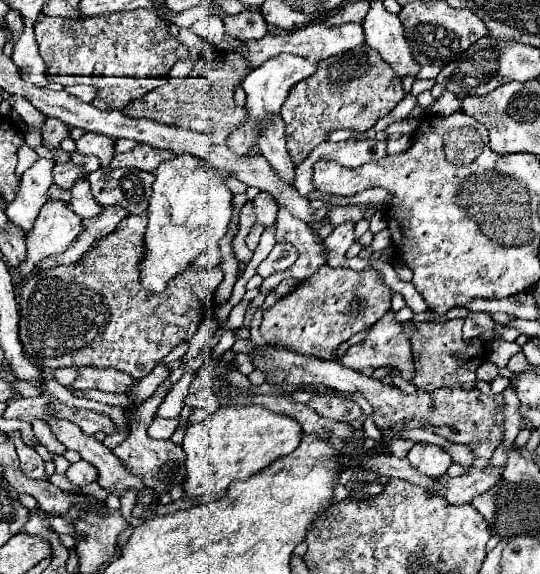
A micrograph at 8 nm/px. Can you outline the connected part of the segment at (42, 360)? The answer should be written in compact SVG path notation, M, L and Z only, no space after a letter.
M130 215L126 217L114 233L102 237L78 263L62 265L48 269L32 279L28 279L20 289L20 341L24 347L24 353L34 365L46 367L46 369L58 369L58 367L112 367L130 373L136 379L146 377L174 347L188 341L202 321L206 321L207 304L209 312L215 314L211 307L214 301L214 291L220 285L224 273L222 269L214 268L210 263L204 269L198 269L194 263L190 265L190 271L178 273L174 281L166 287L160 295L148 295L146 289L142 289L140 273L138 273L138 261L142 261L142 237L146 229L146 215Z

